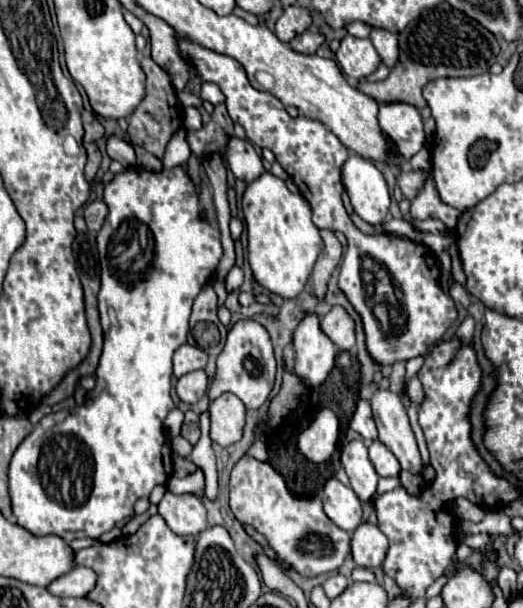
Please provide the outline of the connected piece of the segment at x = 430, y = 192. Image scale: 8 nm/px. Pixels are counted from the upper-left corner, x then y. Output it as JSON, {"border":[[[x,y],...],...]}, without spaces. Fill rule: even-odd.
{"border":[[[427,176],[423,188],[419,190],[419,194],[411,200],[411,216],[417,220],[425,220],[425,218],[435,218],[441,220],[445,226],[455,228],[457,218],[459,218],[459,210],[453,210],[451,206],[447,206],[445,202],[441,202],[433,178]]]}

